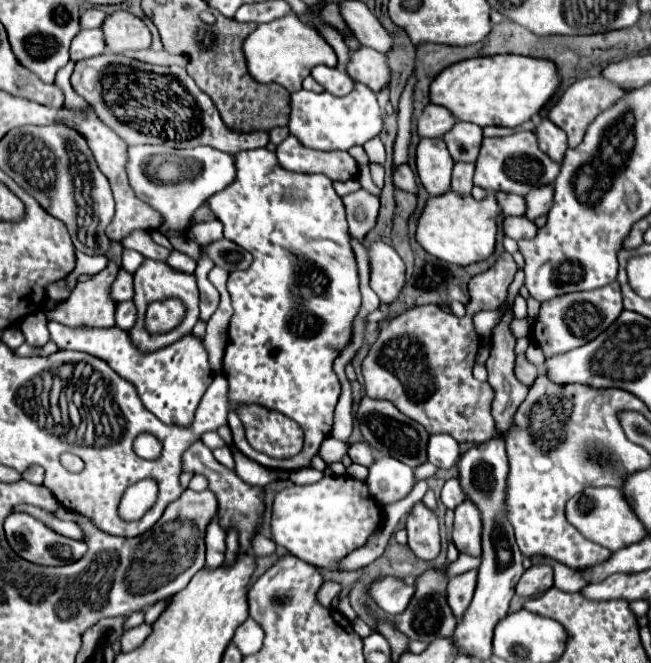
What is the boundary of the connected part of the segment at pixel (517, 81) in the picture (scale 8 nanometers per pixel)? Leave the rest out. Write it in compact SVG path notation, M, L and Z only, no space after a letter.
M492 55L460 61L432 83L430 99L456 115L460 121L470 121L480 127L500 125L518 127L530 121L560 87L558 67L550 59L534 59L524 55Z

